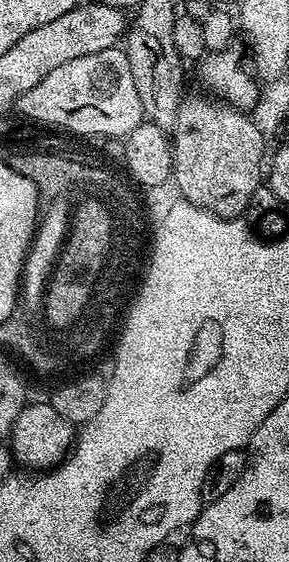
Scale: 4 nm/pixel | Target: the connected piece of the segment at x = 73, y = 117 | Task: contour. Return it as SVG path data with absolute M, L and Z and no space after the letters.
M115 46L108 50L100 50L96 54L84 54L84 58L72 58L72 62L64 62L64 66L56 66L52 74L40 78L32 90L20 94L16 101L16 111L30 120L35 120L38 126L58 126L77 128L84 132L125 132L134 128L138 116L142 112L140 96L137 94L136 83L129 69L129 60L121 47Z

